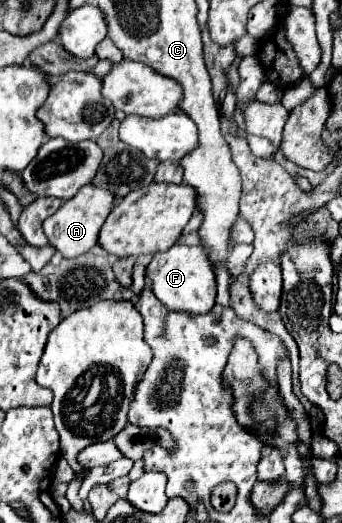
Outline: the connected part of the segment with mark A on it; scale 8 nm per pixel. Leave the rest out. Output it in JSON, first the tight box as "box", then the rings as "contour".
{"box":[43,185,113,257],"contour":[[[85,185],[79,189],[79,193],[65,201],[51,217],[45,219],[43,231],[49,239],[49,243],[63,253],[63,257],[79,257],[93,249],[99,241],[99,231],[103,227],[103,221],[113,209],[113,193],[107,193],[107,189],[99,189],[97,185]]]}

